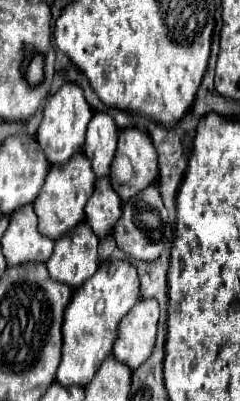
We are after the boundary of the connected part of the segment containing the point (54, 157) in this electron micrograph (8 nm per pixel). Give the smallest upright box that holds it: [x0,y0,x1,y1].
[37,83,93,165]

